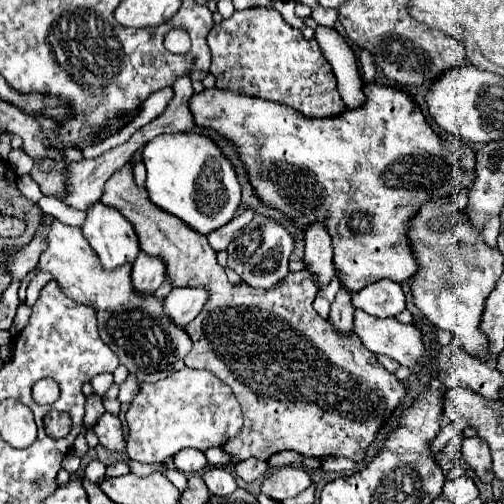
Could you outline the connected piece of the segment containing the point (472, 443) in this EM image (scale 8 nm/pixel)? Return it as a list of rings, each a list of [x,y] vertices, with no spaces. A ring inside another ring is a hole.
[[[477,436],[463,440],[463,458],[469,464],[469,468],[475,470],[475,474],[479,476],[481,482],[489,484],[495,478],[495,474],[491,470],[489,446],[483,440],[479,440]]]

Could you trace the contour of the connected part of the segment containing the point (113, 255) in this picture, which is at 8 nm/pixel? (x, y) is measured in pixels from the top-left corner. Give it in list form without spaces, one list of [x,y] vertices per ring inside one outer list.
[[[95,202],[87,210],[87,220],[81,230],[105,270],[115,270],[123,264],[135,262],[139,242],[135,230],[127,224],[127,218],[121,212]]]

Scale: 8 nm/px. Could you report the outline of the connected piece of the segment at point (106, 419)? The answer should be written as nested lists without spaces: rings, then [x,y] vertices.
[[[105,412],[99,418],[99,424],[95,424],[95,434],[101,442],[111,452],[123,452],[125,450],[125,434],[123,434],[123,424],[117,416]]]

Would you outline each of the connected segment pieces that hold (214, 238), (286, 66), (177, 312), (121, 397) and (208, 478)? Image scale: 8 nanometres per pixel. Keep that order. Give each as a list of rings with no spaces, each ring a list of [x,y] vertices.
[[[231,220],[231,224],[225,224],[223,228],[219,228],[219,232],[211,232],[211,236],[207,236],[207,240],[216,252],[226,251],[233,238],[233,232],[237,232],[241,226],[243,224],[239,224],[239,220]]]
[[[247,8],[247,10],[235,10],[231,18],[223,20],[219,26],[215,24],[207,36],[207,42],[211,46],[211,54],[213,54],[213,60],[211,60],[211,74],[215,76],[215,86],[217,88],[223,88],[223,90],[233,90],[233,92],[241,92],[245,96],[255,96],[255,98],[263,98],[263,100],[273,100],[273,102],[279,102],[279,104],[287,104],[295,110],[299,110],[303,116],[313,116],[313,118],[327,118],[327,116],[337,116],[341,112],[347,110],[345,102],[341,100],[339,92],[337,92],[337,82],[335,82],[335,76],[333,76],[333,70],[331,70],[331,64],[325,60],[321,60],[321,50],[319,50],[319,44],[317,40],[305,40],[301,30],[297,28],[291,28],[289,24],[285,24],[285,20],[281,18],[281,14],[277,10],[269,10],[269,8]]]
[[[173,288],[163,302],[163,310],[175,326],[185,328],[193,318],[197,318],[207,298],[207,290],[203,288]]]
[[[129,374],[125,378],[125,382],[121,384],[121,390],[119,390],[118,400],[122,404],[131,403],[131,400],[137,396],[137,390],[139,390],[139,384],[137,384],[137,378],[133,374]]]
[[[207,468],[201,476],[203,476],[209,492],[215,496],[227,496],[237,490],[235,476],[225,468]]]

